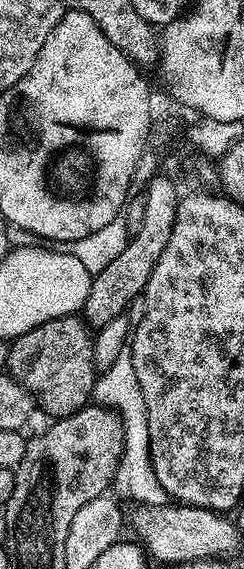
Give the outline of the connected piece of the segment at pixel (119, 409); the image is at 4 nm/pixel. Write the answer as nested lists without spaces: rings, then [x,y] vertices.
[[[131,355],[120,356],[112,368],[103,369],[97,375],[92,400],[104,408],[114,410],[122,418],[124,441],[122,458],[114,481],[115,491],[120,491],[128,500],[137,500],[140,506],[165,503],[162,482],[154,478],[154,466],[150,462],[150,426],[146,418],[146,398],[142,398],[142,390],[138,386],[138,374],[134,374]]]

